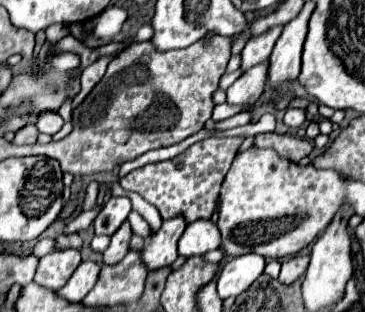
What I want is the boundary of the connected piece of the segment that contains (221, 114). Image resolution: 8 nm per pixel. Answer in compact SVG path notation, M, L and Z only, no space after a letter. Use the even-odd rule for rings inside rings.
M222 103L222 105L216 105L214 107L212 117L214 119L226 119L226 117L232 117L234 113L240 113L240 111L246 111L246 109L250 109L250 107L232 107L228 103Z

